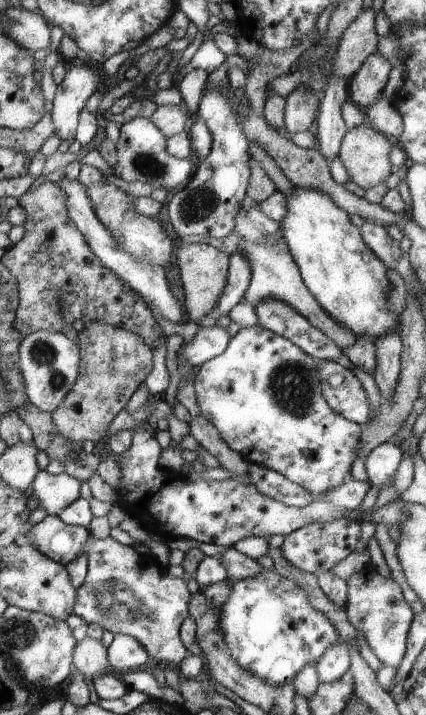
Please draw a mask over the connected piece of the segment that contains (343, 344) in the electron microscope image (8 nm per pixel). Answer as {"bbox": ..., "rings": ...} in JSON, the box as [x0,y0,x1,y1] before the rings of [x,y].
{"bbox":[236,230,357,354],"rings":[[[281,230],[279,231],[279,239],[275,245],[268,243],[251,243],[240,239],[240,244],[236,251],[245,254],[245,257],[250,261],[252,274],[251,285],[244,295],[244,300],[248,301],[251,306],[255,306],[258,301],[267,298],[277,298],[286,302],[308,319],[308,322],[321,330],[332,342],[335,342],[342,350],[343,354],[349,347],[351,347],[357,339],[353,335],[352,330],[343,327],[331,314],[328,314],[323,306],[314,298],[314,295],[308,290],[308,287],[302,280],[299,268],[294,262],[287,244],[281,237]]]}

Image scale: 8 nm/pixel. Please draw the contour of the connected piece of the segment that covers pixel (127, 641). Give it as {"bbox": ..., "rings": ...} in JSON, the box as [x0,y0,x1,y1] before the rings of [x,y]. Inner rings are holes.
{"bbox":[106,634,150,672],"rings":[[[117,634],[106,650],[109,663],[120,672],[142,669],[150,660],[140,642],[128,635]]]}

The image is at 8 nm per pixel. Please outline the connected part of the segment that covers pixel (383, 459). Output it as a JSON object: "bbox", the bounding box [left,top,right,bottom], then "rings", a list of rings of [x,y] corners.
{"bbox":[365,440,402,486],"rings":[[[392,440],[377,446],[365,458],[365,469],[371,485],[390,486],[402,458],[401,448]]]}

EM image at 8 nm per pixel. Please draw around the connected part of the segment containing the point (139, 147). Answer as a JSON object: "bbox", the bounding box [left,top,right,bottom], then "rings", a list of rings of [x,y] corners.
{"bbox":[112,117,196,191],"rings":[[[136,117],[129,122],[121,125],[119,128],[120,137],[118,142],[116,142],[117,148],[117,164],[112,167],[113,173],[116,177],[125,180],[126,182],[134,182],[135,180],[140,180],[140,182],[149,183],[154,189],[166,189],[168,191],[176,186],[180,186],[184,182],[186,185],[188,178],[191,178],[196,167],[196,160],[192,159],[179,159],[170,156],[165,149],[167,138],[162,134],[162,131],[146,117]]]}

